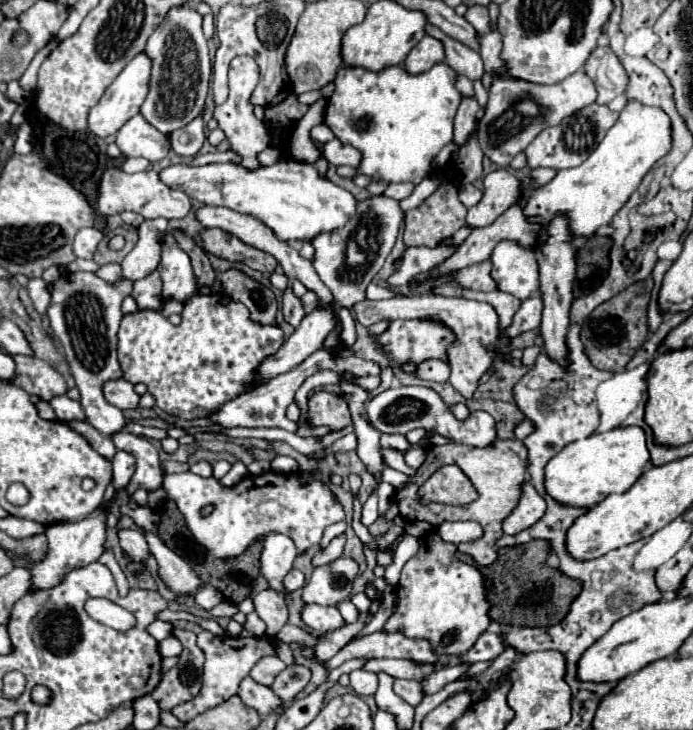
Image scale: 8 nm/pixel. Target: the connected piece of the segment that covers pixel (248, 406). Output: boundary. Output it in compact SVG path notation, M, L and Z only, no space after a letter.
M325 349L311 353L301 365L297 365L289 373L283 373L283 375L275 377L273 381L269 381L269 383L265 383L253 391L241 393L233 401L221 405L215 413L209 415L209 419L221 427L227 427L227 429L231 429L231 427L281 427L281 429L287 429L293 433L297 429L297 423L293 423L285 417L285 409L295 399L295 391L301 387L301 383L319 369L331 369L333 371L333 357L329 357L329 353L325 353Z

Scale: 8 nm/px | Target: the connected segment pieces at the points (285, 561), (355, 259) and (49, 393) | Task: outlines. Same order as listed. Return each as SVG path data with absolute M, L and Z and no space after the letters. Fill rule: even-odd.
M271 531L265 535L261 545L261 575L269 581L273 589L277 589L279 593L287 593L281 585L281 577L285 577L285 573L291 571L293 559L299 555L293 539L283 533Z
M375 195L359 201L357 213L347 221L345 227L337 229L337 233L325 233L313 241L313 267L341 307L353 307L357 301L365 299L367 285L383 267L391 247L395 245L401 219L403 211L397 201Z
M11 355L15 361L15 377L13 381L25 389L29 395L37 395L43 401L49 401L55 395L65 395L65 379L51 365L37 357L27 355Z

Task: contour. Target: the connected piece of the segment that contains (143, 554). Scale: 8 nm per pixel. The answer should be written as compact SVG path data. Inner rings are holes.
M121 529L119 533L119 545L121 549L133 559L133 561L145 561L149 555L149 545L143 537L141 529Z

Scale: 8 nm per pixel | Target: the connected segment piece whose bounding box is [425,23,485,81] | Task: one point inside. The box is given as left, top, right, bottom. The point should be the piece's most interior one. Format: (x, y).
(465, 62)

